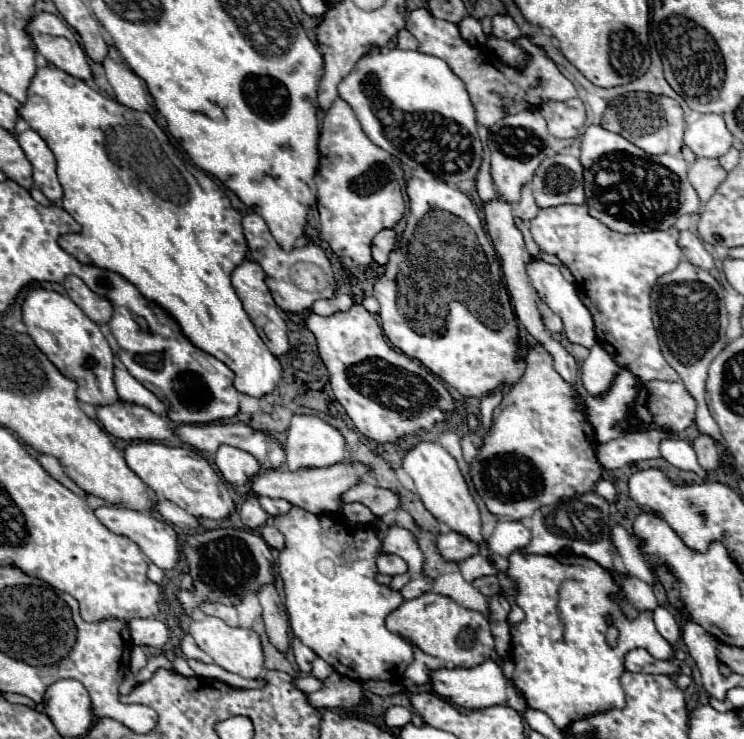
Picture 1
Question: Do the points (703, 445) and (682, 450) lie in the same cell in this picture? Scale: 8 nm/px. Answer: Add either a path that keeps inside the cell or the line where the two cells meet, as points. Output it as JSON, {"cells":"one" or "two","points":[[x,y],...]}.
{"cells":"two","points":[[690,439],[692,447],[696,452],[698,463],[700,464],[700,467],[702,467],[702,469]]}

